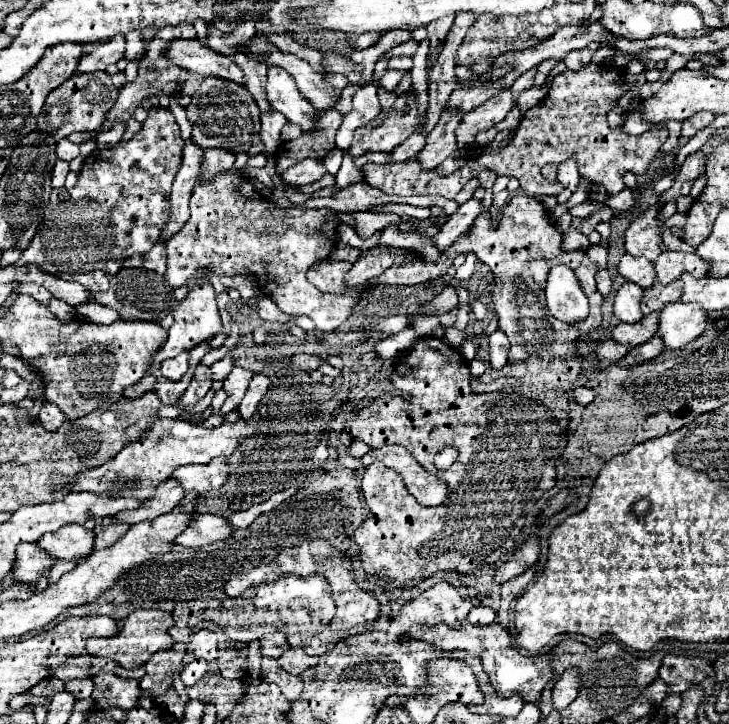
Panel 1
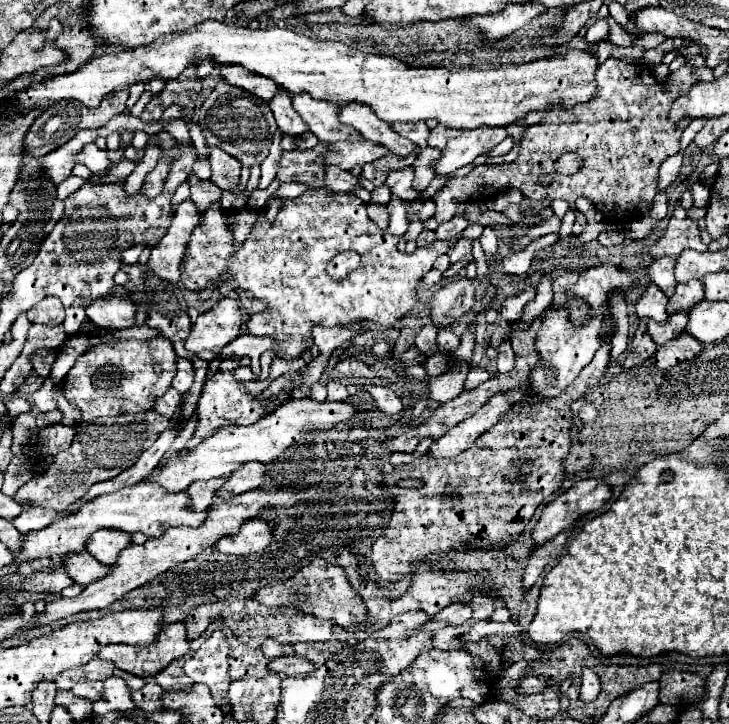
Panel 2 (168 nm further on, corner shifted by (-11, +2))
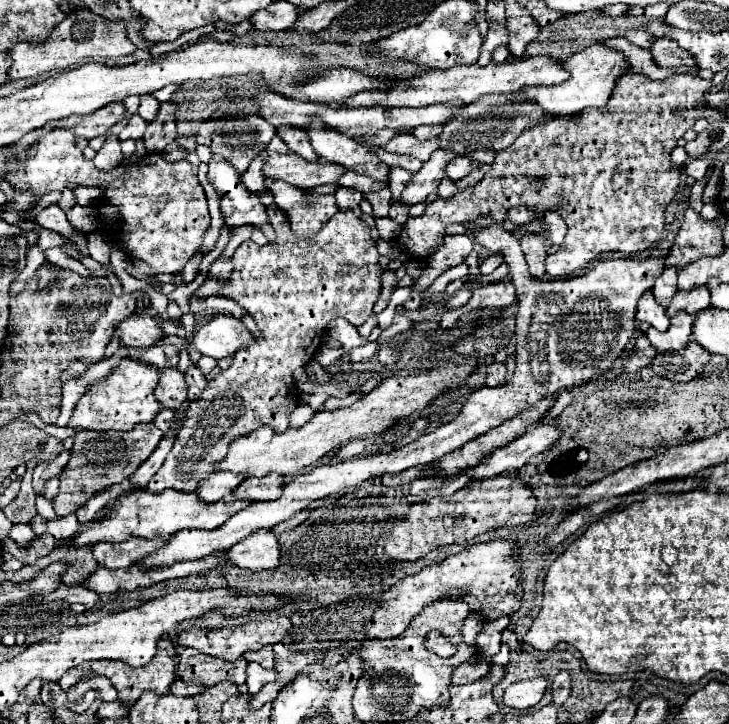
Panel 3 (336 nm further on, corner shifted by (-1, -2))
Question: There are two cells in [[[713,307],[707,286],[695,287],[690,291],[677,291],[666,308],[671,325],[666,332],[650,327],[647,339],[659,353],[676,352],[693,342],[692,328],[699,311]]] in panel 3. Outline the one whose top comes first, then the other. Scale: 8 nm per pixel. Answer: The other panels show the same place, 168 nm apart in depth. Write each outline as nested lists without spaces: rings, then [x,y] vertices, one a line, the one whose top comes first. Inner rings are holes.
[[[707,286],[695,287],[690,291],[677,291],[671,300],[671,304],[666,308],[666,316],[669,318],[686,311],[690,315],[697,315],[699,311],[713,307],[711,303],[710,290]]]
[[[679,311],[671,317],[671,325],[666,332],[650,327],[647,339],[659,353],[676,352],[693,342],[692,328],[695,316]]]

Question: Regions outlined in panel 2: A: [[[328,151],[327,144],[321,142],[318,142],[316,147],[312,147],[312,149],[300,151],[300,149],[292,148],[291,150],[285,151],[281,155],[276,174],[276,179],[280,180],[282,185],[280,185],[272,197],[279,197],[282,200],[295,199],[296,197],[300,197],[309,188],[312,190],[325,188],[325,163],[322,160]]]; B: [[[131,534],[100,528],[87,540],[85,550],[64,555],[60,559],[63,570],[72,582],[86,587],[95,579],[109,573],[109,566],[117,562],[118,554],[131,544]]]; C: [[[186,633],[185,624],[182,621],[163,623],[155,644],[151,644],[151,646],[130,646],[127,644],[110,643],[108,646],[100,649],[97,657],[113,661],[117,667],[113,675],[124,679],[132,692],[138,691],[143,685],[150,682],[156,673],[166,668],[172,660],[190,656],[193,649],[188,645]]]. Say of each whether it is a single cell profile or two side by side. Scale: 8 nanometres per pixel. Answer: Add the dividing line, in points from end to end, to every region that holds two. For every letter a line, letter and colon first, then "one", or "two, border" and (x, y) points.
A: two, border (282, 182), (299, 181), (309, 187)
B: two, border (85, 549), (93, 558), (108, 566)
C: two, border (117, 668), (140, 676), (151, 677)

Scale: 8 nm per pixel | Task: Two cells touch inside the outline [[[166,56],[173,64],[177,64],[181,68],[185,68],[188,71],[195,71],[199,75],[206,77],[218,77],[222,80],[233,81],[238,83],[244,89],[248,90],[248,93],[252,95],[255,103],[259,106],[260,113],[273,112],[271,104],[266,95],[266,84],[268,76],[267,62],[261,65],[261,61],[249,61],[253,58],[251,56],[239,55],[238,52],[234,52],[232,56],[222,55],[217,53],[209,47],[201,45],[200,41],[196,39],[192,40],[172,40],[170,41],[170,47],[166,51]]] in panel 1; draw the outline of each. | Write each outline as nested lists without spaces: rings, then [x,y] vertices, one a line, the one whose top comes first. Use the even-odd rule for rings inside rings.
[[[197,38],[170,41],[166,56],[173,64],[188,71],[195,71],[204,78],[218,77],[238,83],[242,87],[246,86],[243,70],[235,64],[233,56],[222,55],[209,47],[204,47]]]
[[[236,51],[232,56],[235,64],[243,70],[246,81],[244,89],[252,95],[255,103],[259,106],[260,113],[273,112],[274,109],[271,108],[266,95],[269,64],[264,61],[264,65],[261,65],[261,61],[249,61],[253,59],[251,56],[239,55]]]

